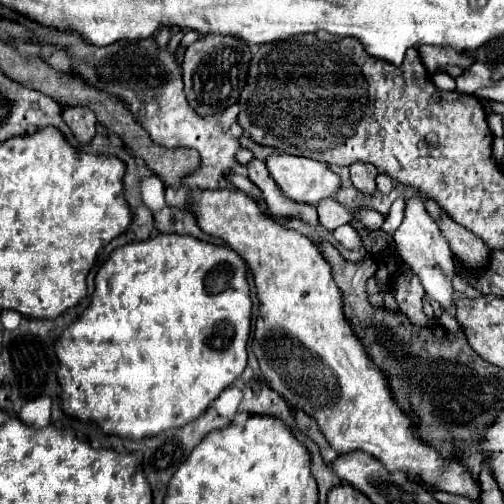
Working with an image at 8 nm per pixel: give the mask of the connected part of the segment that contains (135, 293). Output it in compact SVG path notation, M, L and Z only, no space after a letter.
M157 234L155 238L117 248L109 256L109 260L101 266L101 270L95 274L95 290L91 294L91 304L75 320L75 324L69 324L63 330L63 334L55 342L55 354L59 358L57 380L63 390L63 394L61 394L63 412L77 420L83 420L83 422L95 422L105 434L115 434L119 438L133 438L133 440L141 440L145 436L157 436L171 428L183 428L185 424L199 418L209 408L209 404L243 374L243 368L247 366L251 296L249 296L249 284L247 284L245 274L247 274L247 266L235 250L231 250L227 246L207 244L193 236Z

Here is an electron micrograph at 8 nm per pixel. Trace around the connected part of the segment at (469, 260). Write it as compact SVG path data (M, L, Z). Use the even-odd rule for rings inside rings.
M425 200L425 206L431 212L431 218L439 224L439 230L447 238L453 254L459 256L459 260L463 260L467 268L483 268L483 264L487 264L487 244L477 234L451 220L451 216L443 208L439 208L439 204Z

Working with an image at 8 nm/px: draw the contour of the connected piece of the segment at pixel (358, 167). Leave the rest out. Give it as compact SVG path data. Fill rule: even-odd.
M365 162L351 164L351 182L357 192L371 196L375 192L375 178L377 178L377 170L373 164L365 164Z

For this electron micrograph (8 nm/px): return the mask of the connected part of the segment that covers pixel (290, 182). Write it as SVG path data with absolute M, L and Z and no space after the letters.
M271 154L265 164L279 190L295 202L317 204L319 200L333 196L339 188L339 176L335 176L327 164L311 158Z

